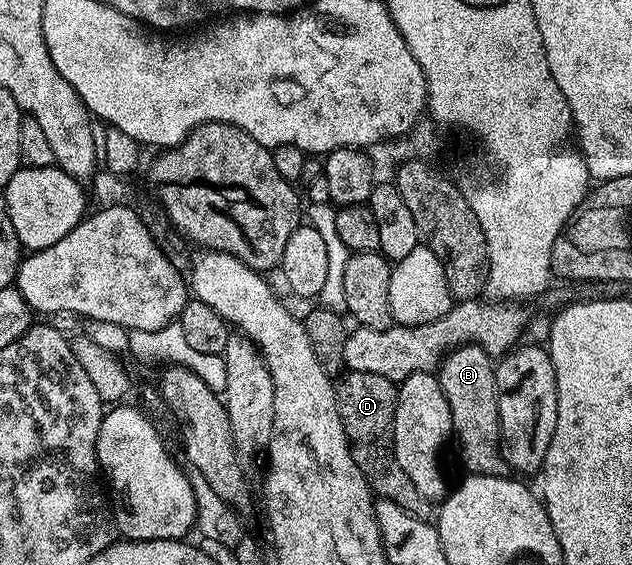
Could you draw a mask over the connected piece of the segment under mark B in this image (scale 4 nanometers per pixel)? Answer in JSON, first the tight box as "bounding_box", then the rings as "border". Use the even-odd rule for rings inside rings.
{"bounding_box":[436,344,508,478],"border":[[[471,344],[457,346],[450,351],[436,371],[438,383],[452,412],[452,442],[458,445],[458,458],[467,475],[487,474],[505,478],[508,474],[500,445],[502,429],[498,415],[498,389],[494,379],[495,365],[495,359],[489,352]]]}

